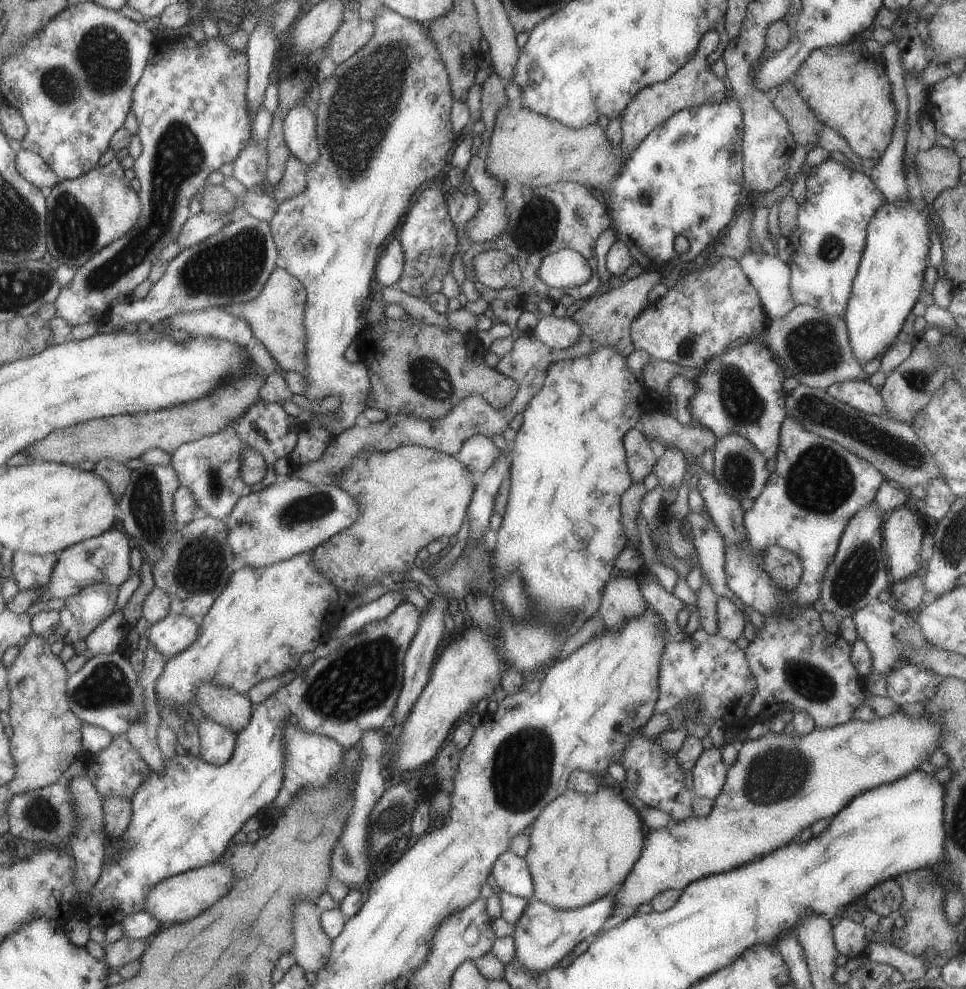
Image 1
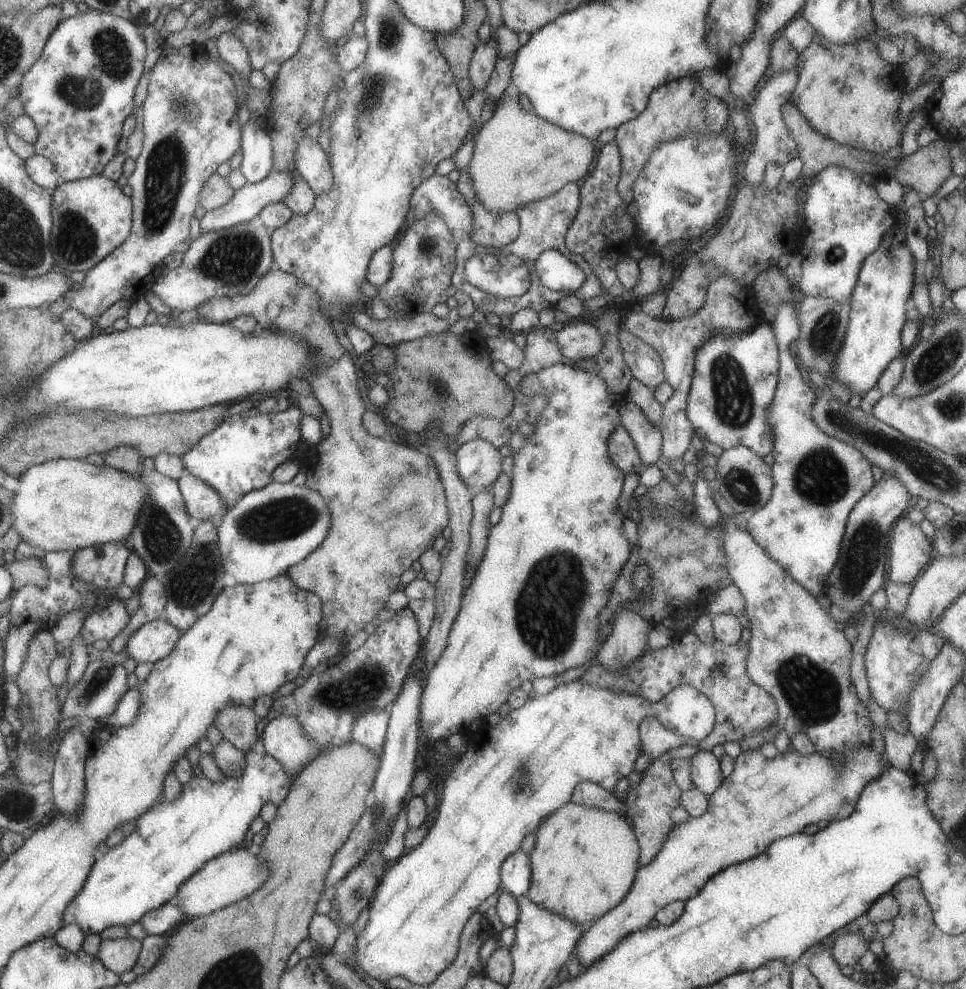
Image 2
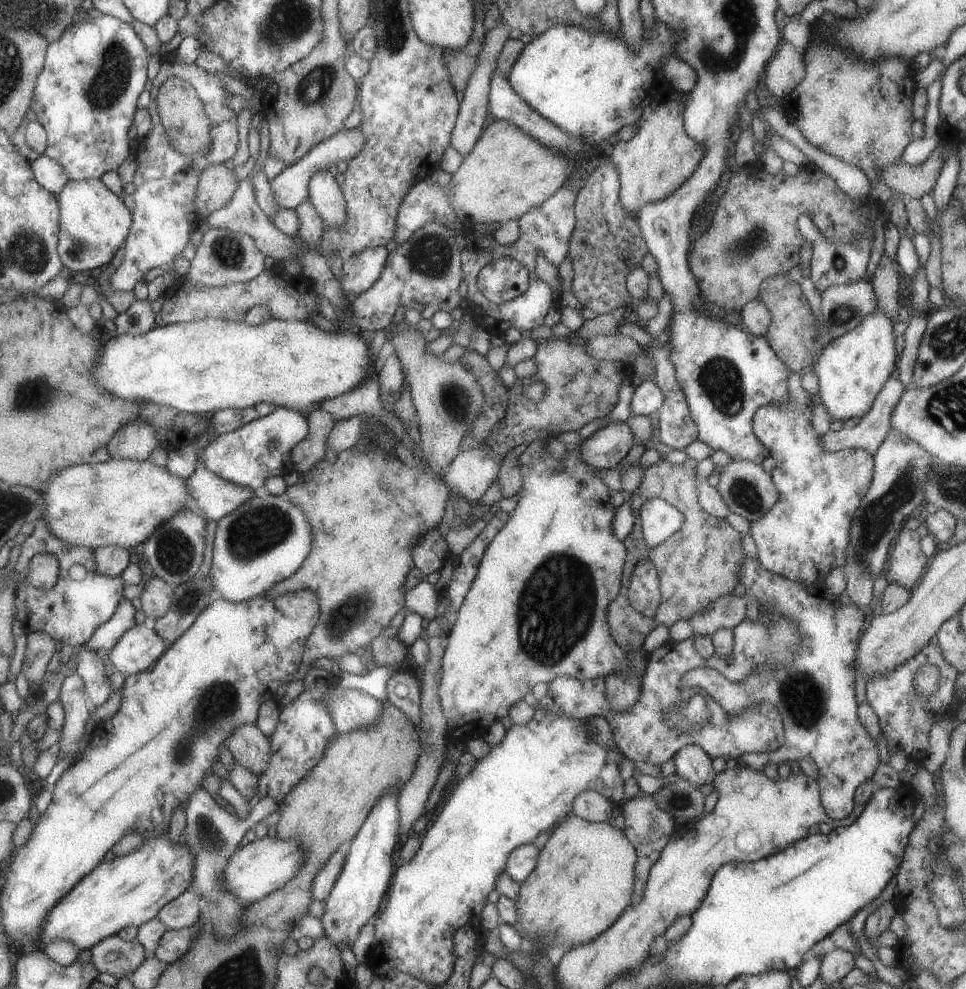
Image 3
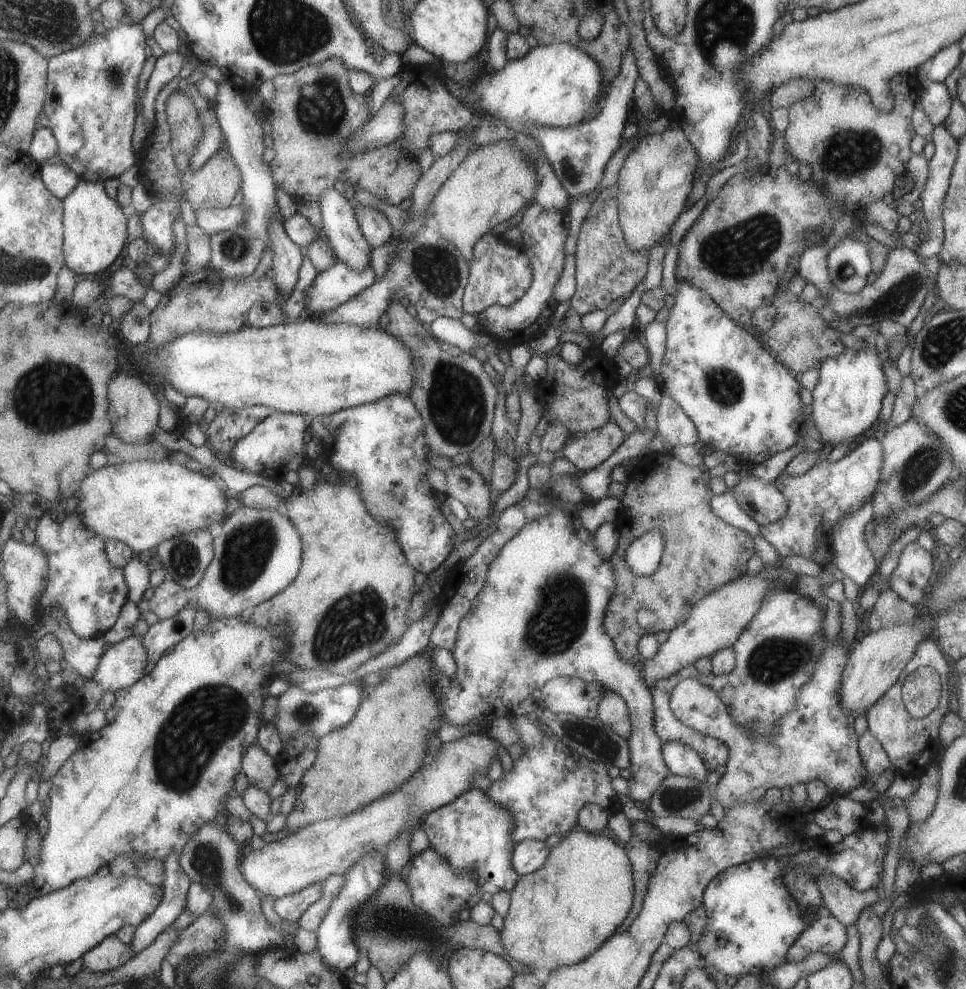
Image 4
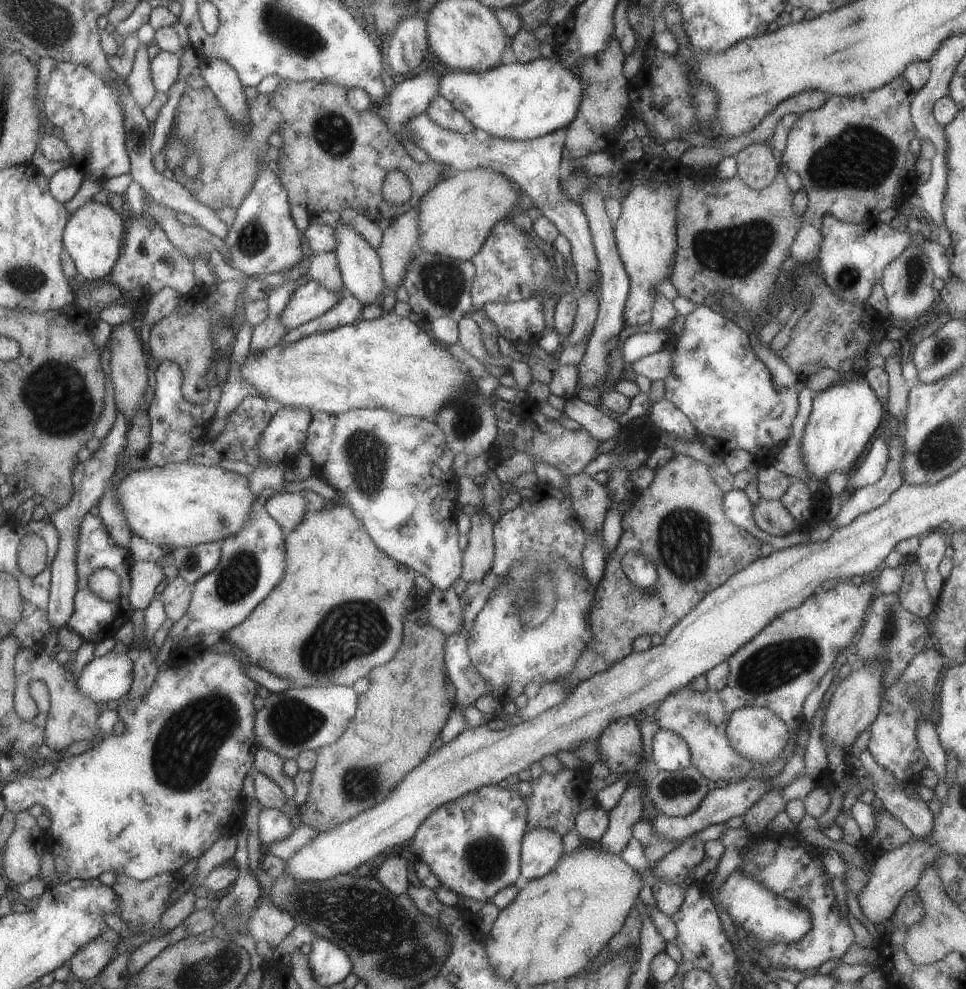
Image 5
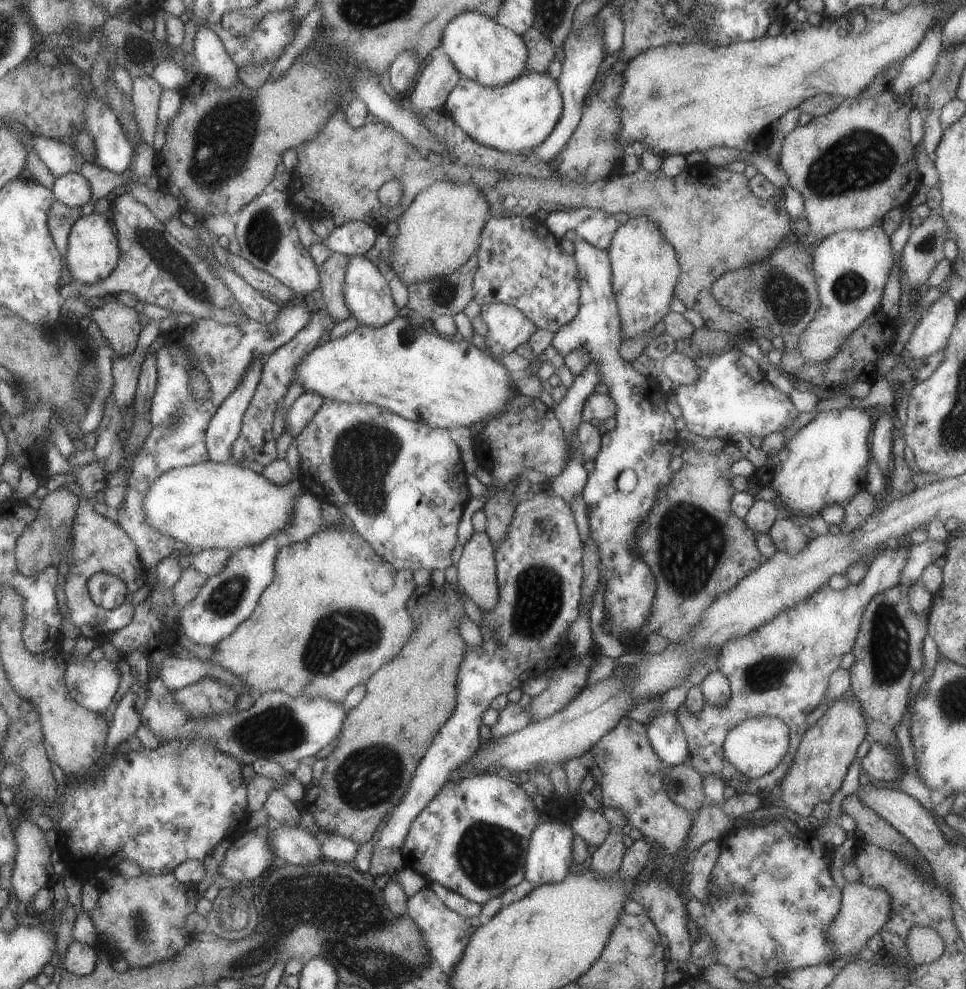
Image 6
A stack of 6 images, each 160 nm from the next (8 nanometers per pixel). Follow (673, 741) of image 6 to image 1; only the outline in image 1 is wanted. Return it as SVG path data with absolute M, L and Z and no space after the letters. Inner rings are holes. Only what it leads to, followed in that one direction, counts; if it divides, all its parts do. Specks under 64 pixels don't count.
M719 748L703 749L692 769L693 795L713 801L724 789L727 769Z

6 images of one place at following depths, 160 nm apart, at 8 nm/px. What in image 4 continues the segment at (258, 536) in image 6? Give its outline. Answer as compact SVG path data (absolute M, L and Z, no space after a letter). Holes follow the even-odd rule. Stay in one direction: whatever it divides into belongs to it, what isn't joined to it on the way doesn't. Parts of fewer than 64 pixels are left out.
M168 459L161 462L150 460L120 463L114 466L105 465L99 470L91 470L81 480L78 487L79 502L75 511L80 514L85 527L99 535L103 540L120 540L127 544L133 553L152 550L161 541L173 538L194 530L207 531L213 522L221 524L225 519L227 496L223 488L213 477L205 476L199 471L191 471L186 466Z

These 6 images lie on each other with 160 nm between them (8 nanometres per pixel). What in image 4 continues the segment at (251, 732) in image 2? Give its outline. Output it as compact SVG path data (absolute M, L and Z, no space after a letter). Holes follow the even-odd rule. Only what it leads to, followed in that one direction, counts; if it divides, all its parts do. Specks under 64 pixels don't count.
M251 745L245 749L241 759L241 770L249 785L267 792L280 776L273 760L259 745Z

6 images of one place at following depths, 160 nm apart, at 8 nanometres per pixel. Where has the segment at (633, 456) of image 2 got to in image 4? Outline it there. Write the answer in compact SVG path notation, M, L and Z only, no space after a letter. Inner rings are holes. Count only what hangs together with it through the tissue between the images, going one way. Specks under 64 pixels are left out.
M610 420L602 427L571 433L561 447L561 456L573 469L585 472L601 464L623 441L625 433Z

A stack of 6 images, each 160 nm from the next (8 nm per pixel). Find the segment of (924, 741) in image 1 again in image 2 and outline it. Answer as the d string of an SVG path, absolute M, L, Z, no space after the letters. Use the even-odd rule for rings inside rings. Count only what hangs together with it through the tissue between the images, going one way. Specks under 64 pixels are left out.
M866 745L847 750L835 757L823 757L816 751L809 756L801 756L789 747L785 753L767 760L759 751L741 751L734 758L733 772L710 794L707 811L701 816L689 817L682 824L673 824L665 842L661 844L661 850L653 856L653 860L637 868L634 884L631 884L629 892L623 896L619 904L609 908L603 916L597 917L584 934L581 934L573 952L581 968L591 966L595 960L611 952L611 948L615 948L615 944L627 934L639 928L649 928L649 922L653 920L655 912L661 910L665 904L673 900L685 902L695 896L709 878L727 866L759 856L774 840L802 833L807 824L819 820L831 822L849 816L865 785L885 770L883 760L886 761L884 754L880 755L871 746Z

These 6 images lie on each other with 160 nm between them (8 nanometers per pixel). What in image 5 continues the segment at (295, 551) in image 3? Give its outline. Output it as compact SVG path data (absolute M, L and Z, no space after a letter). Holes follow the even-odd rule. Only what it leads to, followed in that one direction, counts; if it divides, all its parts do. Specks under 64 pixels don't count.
M261 496L253 501L248 521L233 536L220 542L220 559L213 571L204 574L192 584L192 594L187 610L172 626L169 640L157 650L157 664L181 644L181 639L196 634L221 632L242 623L265 595L281 580L285 568L284 540L281 527L261 506Z

